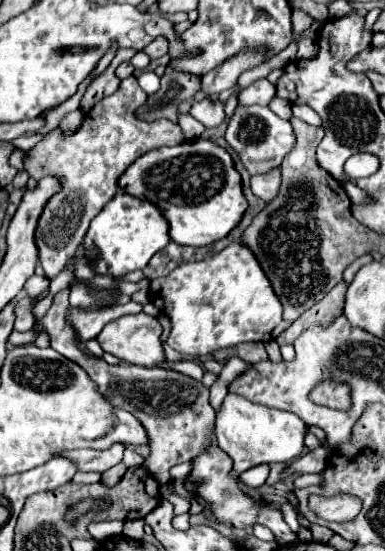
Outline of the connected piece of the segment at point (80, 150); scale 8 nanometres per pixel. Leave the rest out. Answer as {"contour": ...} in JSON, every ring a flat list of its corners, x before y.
{"contour":[[129,76,121,80,115,94,95,102,95,106,85,114,83,124,73,134,59,136,59,128,55,128,25,152,27,158,23,164,31,178,53,174,61,180,61,192,47,202,35,234,39,262,49,280,53,280,65,268,67,260,83,242,89,222,117,194,119,176,145,152,161,146,177,146,183,142,179,124,167,120,143,122,135,118,135,106,143,104,145,98,147,94,137,84,137,78]]}

